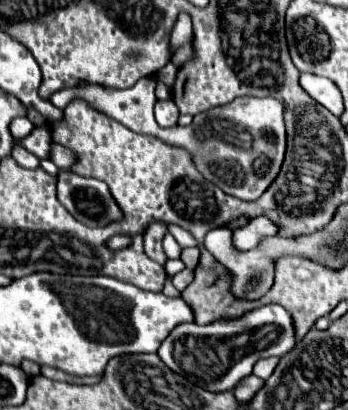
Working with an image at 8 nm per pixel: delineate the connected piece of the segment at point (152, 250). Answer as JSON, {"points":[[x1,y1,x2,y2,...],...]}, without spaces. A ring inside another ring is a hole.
{"points":[[149,223,145,233,143,233,143,249,145,249,145,255,153,261,157,261,159,265,165,263,165,253,163,253,163,247,161,247,161,239,163,235,167,233,167,227,163,223]]}

